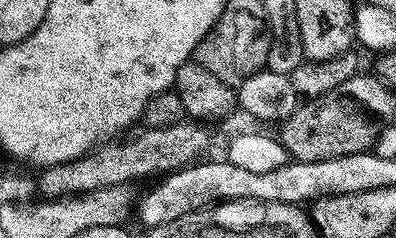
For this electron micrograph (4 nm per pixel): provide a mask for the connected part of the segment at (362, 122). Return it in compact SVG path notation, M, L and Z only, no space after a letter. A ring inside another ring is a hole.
M357 75L344 82L341 88L303 100L294 110L294 116L287 117L280 125L280 140L287 154L295 161L316 163L373 150L378 142L379 122L374 122L373 115L350 94L370 93L373 89L372 78Z

